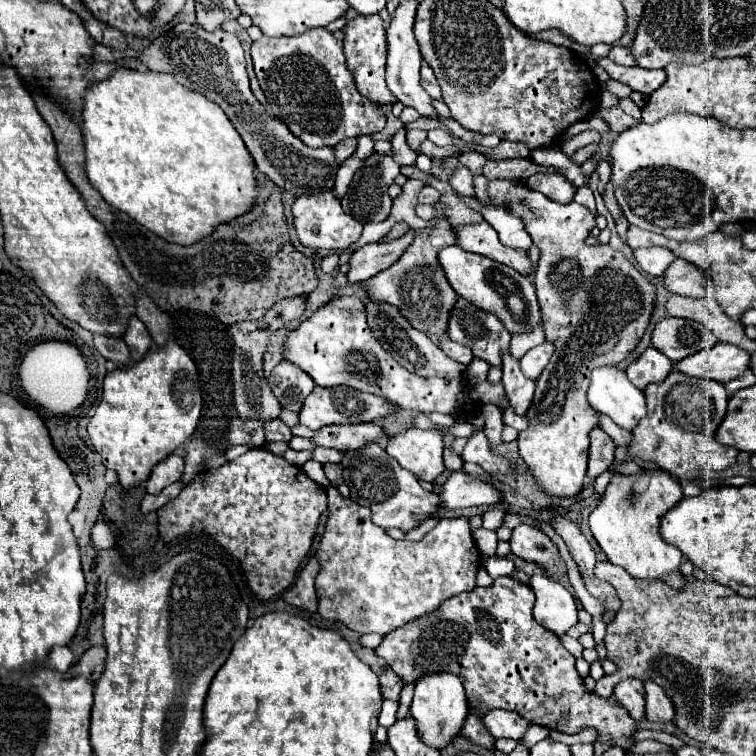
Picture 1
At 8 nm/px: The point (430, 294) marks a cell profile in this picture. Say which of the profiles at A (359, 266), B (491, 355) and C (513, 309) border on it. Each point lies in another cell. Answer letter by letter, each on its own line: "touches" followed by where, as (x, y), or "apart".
A: touches (393, 262)
B: touches (448, 315)
C: touches (443, 271)

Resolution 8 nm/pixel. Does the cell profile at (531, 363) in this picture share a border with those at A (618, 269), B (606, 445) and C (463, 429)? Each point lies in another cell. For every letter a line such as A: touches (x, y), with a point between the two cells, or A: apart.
A: touches (550, 357)
B: apart
C: apart

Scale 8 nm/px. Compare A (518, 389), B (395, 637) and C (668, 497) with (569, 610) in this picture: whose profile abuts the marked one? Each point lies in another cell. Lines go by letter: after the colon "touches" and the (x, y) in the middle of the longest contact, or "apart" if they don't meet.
A: apart
B: touches (534, 617)
C: apart

